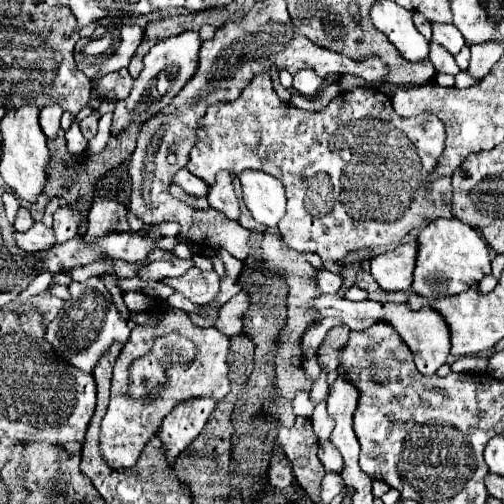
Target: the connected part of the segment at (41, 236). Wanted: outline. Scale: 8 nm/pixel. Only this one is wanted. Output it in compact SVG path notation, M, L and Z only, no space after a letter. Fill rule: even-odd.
M35 223L27 233L17 233L15 231L15 239L17 239L17 245L27 253L47 251L47 249L57 245L53 229L45 227L43 223Z

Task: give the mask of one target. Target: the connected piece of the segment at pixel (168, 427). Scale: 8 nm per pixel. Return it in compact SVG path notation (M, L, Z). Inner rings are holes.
M195 397L177 403L159 427L159 437L165 443L165 457L173 463L179 453L197 439L203 431L217 401L213 397Z

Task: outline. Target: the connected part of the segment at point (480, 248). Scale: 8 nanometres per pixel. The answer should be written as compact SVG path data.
M435 219L417 237L419 261L415 263L413 289L427 299L459 295L485 275L491 275L489 247L483 237L459 219Z

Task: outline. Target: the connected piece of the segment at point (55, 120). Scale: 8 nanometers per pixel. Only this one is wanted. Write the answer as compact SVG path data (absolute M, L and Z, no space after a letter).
M49 105L49 107L41 109L41 113L39 113L39 125L41 125L41 129L43 129L47 139L55 139L57 137L59 119L61 119L61 107Z

